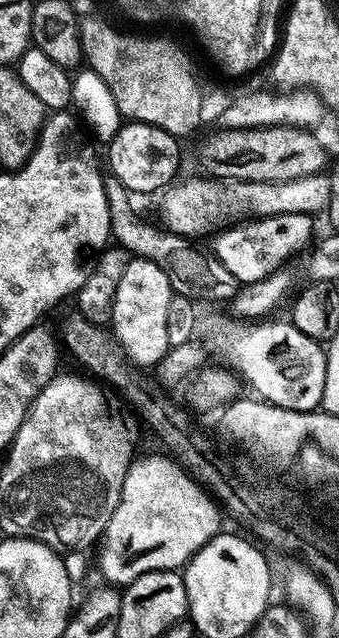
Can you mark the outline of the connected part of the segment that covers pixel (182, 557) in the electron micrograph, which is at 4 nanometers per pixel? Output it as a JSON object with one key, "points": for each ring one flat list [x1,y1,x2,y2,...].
{"points":[[159,454,153,455,152,458,139,456,132,461,119,493,117,508,113,516,109,516,109,524,98,543,99,570,107,581,104,583,112,587,125,588,133,580,137,580,137,576,145,576,145,572,178,571,217,533,212,496,185,474,173,459]]}

